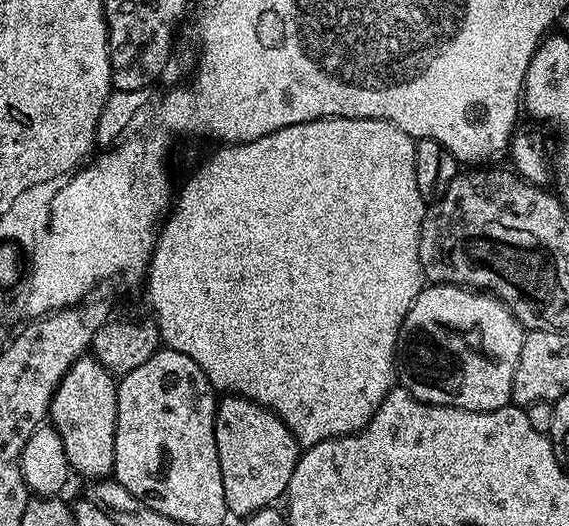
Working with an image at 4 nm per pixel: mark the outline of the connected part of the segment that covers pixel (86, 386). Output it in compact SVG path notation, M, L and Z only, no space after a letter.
M93 357L77 359L61 377L57 389L51 398L49 412L50 426L61 437L65 449L67 466L72 472L84 475L84 480L106 479L115 469L115 434L117 433L117 379L110 375Z

